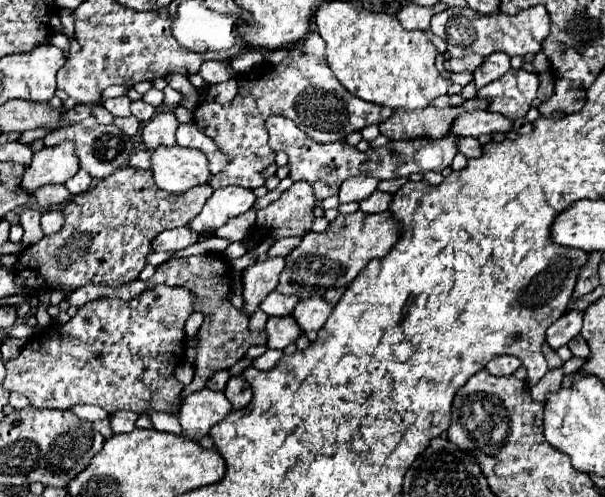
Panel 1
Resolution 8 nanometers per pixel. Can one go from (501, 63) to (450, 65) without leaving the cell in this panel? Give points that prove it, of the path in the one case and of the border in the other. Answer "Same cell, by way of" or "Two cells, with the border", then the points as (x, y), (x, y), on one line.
Two cells, with the border (473, 73), (478, 68), (480, 68), (480, 66), (482, 66), (485, 57)

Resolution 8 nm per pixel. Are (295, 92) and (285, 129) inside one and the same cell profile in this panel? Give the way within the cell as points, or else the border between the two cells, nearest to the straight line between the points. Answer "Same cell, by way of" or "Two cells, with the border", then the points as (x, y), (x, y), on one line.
Two cells, with the border (275, 152), (275, 150), (270, 148), (269, 136), (265, 127), (265, 121), (273, 115), (283, 116), (297, 123), (316, 142), (334, 143), (345, 140)

